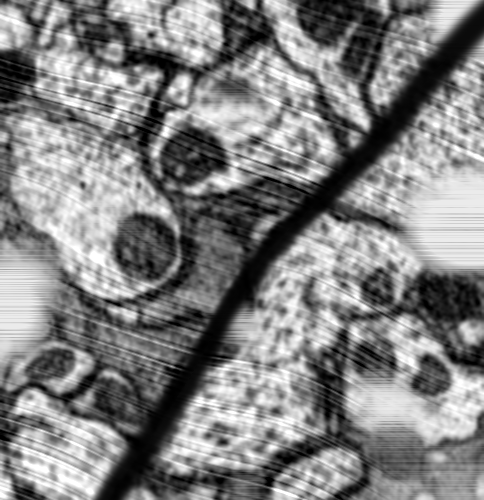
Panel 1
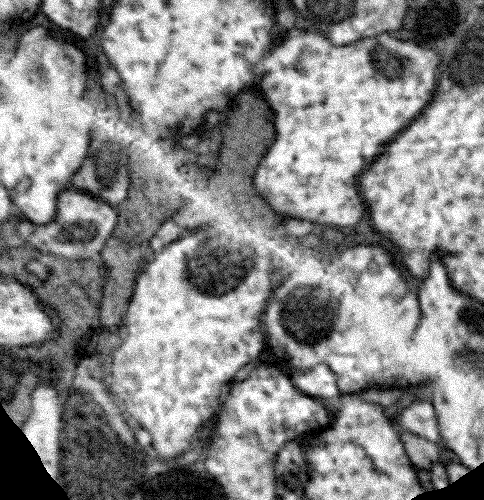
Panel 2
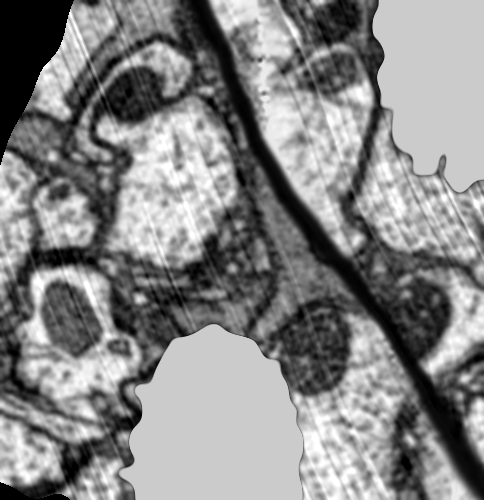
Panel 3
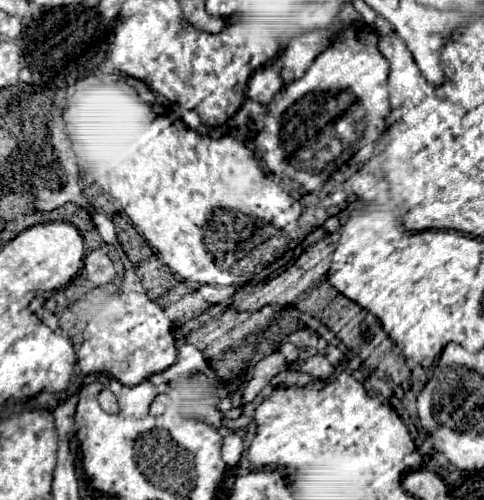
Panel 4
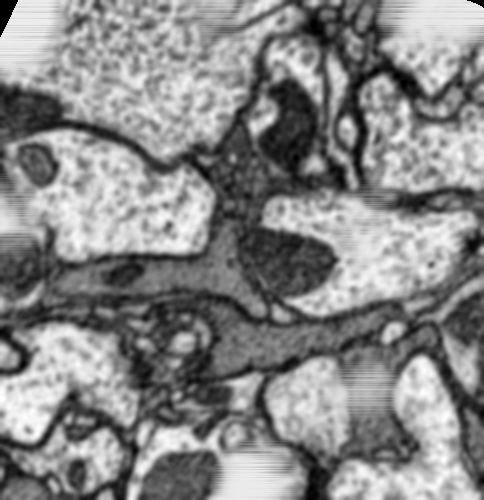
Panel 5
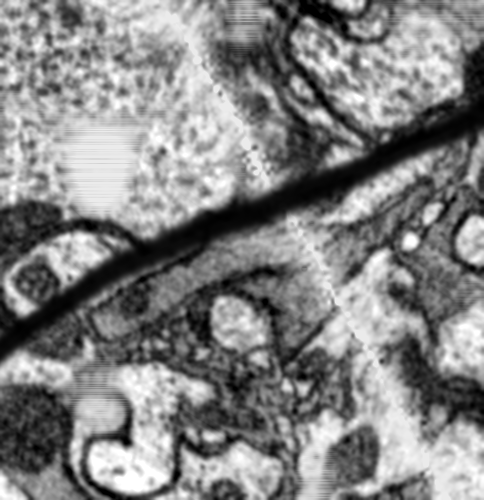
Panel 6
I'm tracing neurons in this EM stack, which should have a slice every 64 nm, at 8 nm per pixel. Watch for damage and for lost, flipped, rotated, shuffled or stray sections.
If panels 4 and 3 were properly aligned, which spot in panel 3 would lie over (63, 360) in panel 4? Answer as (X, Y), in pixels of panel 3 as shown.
(108, 456)

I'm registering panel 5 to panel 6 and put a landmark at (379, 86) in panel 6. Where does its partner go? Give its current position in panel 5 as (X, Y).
(414, 160)

